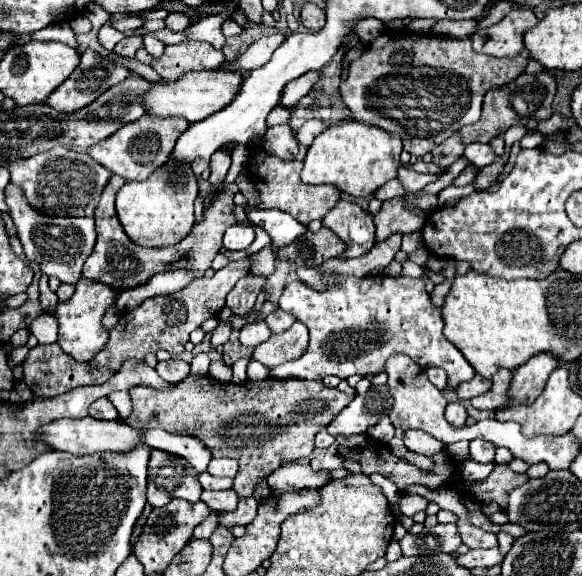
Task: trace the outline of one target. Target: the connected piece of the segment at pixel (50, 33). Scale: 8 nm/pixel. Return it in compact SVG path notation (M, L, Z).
M54 24L44 30L38 30L32 34L32 40L56 40L56 42L64 42L70 48L78 50L78 38L68 24Z

